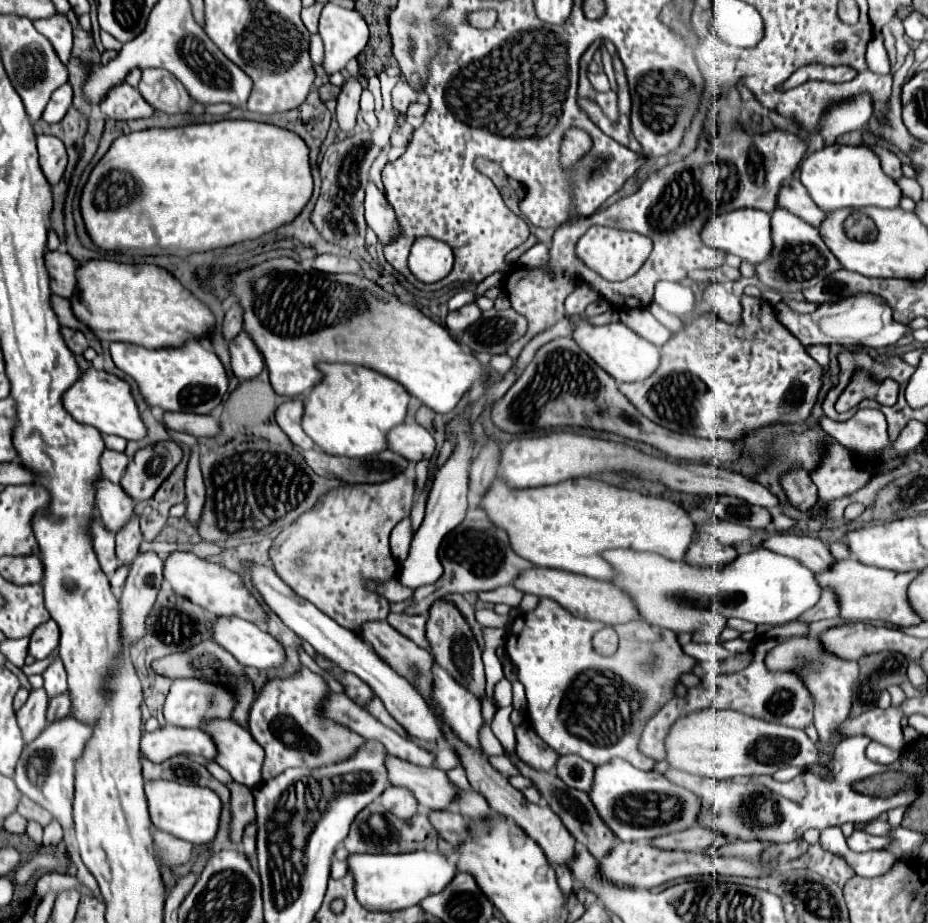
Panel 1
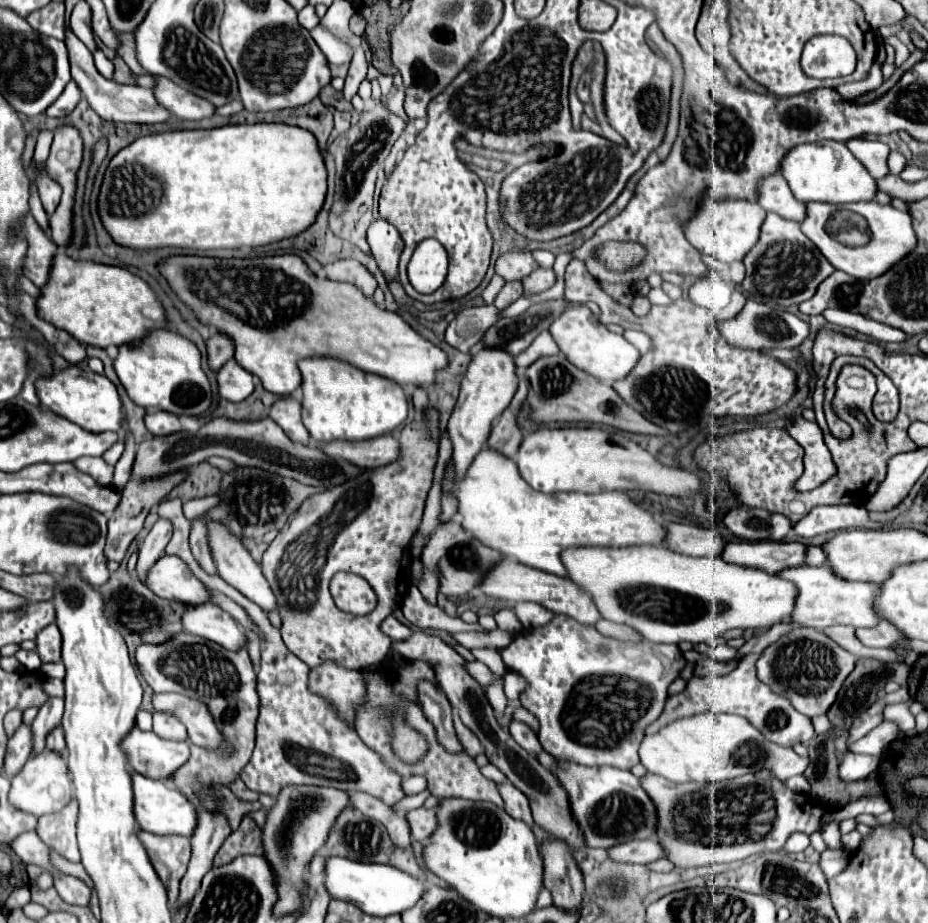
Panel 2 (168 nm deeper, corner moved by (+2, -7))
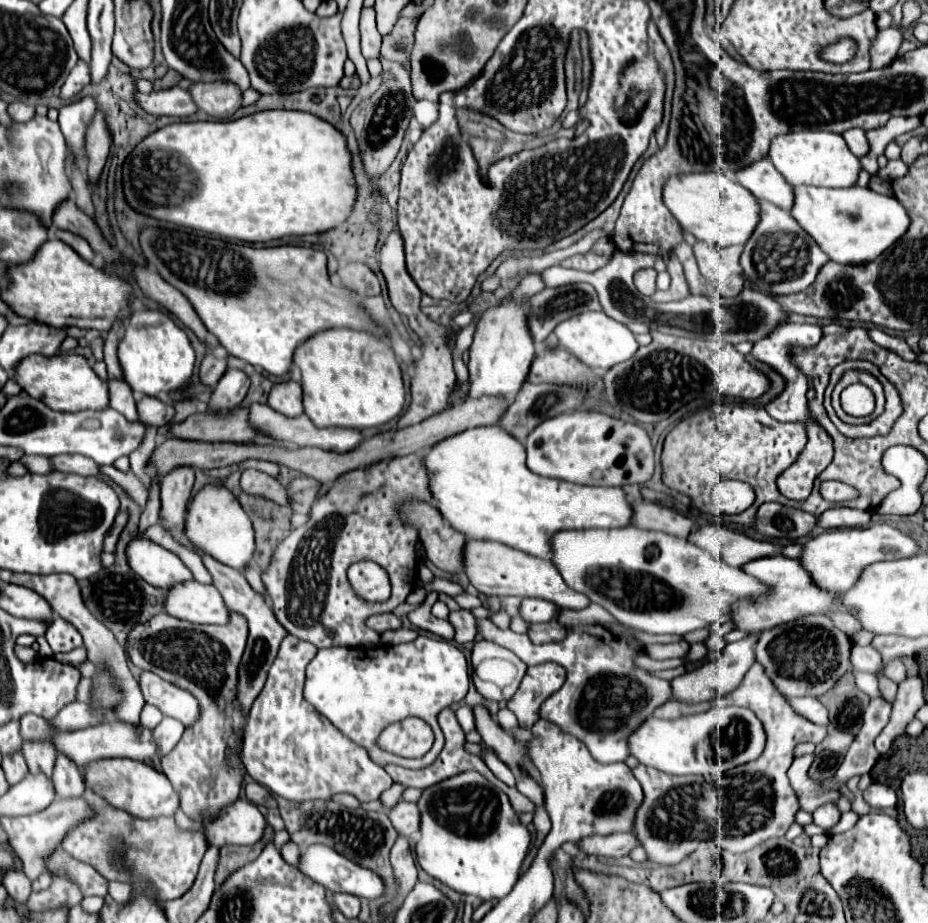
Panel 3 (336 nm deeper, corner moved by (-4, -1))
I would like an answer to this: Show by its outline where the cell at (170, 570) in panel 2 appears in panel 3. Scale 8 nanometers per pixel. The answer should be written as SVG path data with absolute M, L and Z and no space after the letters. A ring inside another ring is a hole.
M139 535L133 537L127 543L125 551L127 551L129 567L153 587L169 589L175 583L193 579L191 571L175 553L163 549L161 545L145 537L139 537Z

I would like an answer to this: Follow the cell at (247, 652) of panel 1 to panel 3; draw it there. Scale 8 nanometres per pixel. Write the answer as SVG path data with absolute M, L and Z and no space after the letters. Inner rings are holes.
M185 581L167 589L163 609L167 615L189 623L225 625L229 617L229 609L223 605L219 591L199 581Z

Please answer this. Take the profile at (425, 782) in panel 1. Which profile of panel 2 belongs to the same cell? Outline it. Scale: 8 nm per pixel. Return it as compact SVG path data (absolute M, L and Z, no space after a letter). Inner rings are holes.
M163 501L157 513L163 519L171 519L173 525L173 537L167 545L167 553L181 557L205 585L225 593L235 603L239 603L249 613L253 623L257 623L265 639L265 649L261 653L261 667L257 675L257 693L261 697L261 711L257 719L257 745L251 761L241 771L241 781L251 791L267 795L277 795L277 787L297 783L331 785L341 787L343 791L365 791L389 805L399 803L403 797L407 797L401 785L403 777L395 769L391 769L377 751L365 747L357 731L347 725L347 721L343 721L337 711L333 711L327 699L309 691L309 667L305 667L305 663L301 663L301 659L297 659L285 647L281 633L271 627L265 611L261 611L261 607L257 607L253 601L245 599L245 595L241 595L235 587L227 585L219 575L209 575L201 569L189 549L191 523L181 513L181 501Z

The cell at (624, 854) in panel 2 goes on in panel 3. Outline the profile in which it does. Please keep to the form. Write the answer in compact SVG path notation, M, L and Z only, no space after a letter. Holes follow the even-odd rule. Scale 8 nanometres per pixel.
M611 833L611 835L591 835L575 843L583 853L597 855L597 857L623 857L627 855L635 845L633 833Z

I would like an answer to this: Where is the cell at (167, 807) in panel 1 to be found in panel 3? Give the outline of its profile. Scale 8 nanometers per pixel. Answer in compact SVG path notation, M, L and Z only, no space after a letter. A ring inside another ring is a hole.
M99 759L83 769L83 777L87 787L101 795L107 803L111 803L115 809L125 809L133 817L141 819L153 819L159 815L173 815L179 807L179 797L175 789L171 789L171 783L163 773L157 773L155 769L147 767L145 763L133 761L133 759Z

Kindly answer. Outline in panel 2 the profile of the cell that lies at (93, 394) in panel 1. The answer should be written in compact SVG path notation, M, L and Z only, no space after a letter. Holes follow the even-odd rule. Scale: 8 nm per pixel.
M79 367L63 369L55 373L53 379L41 379L41 383L37 383L37 395L41 395L41 405L45 409L53 411L59 417L65 417L67 421L91 433L119 431L127 417L117 387L105 375L83 371Z

